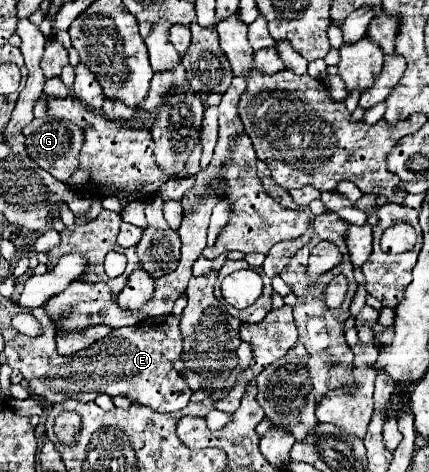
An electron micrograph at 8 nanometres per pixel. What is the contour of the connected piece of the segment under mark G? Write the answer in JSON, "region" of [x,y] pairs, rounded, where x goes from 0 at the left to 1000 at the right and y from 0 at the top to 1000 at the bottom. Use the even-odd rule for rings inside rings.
{"region":[[[105,248],[105,252],[77,252],[68,265],[54,269],[49,282],[58,286],[63,328],[96,358],[114,362],[138,383],[152,383],[152,379],[161,379],[175,367],[175,354],[184,350],[184,320],[189,320],[189,307],[198,299],[198,286],[193,286],[193,273],[189,269],[179,269],[166,256]]]}

